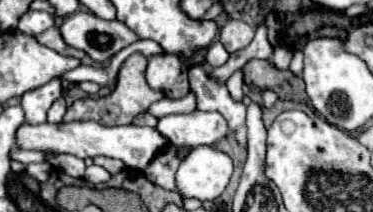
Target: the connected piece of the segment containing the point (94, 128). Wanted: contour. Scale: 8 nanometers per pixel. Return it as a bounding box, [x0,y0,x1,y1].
[16,122,170,172]

